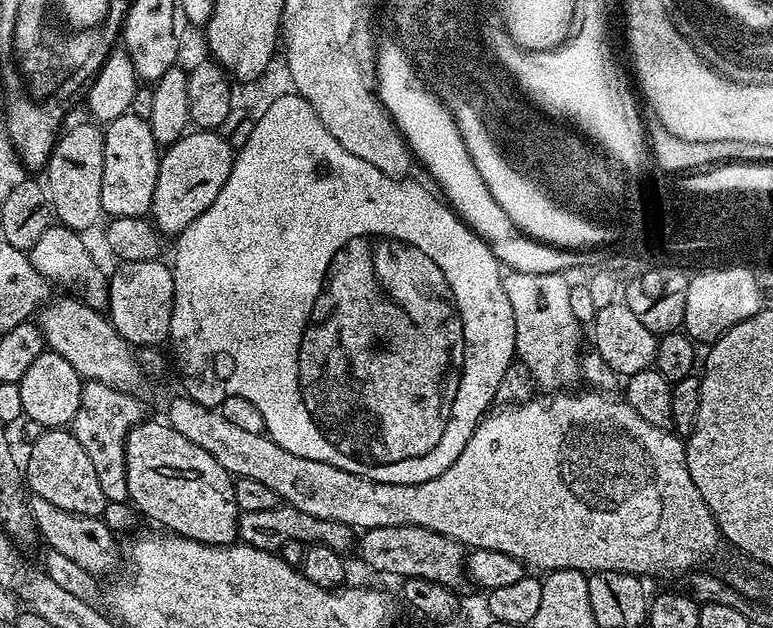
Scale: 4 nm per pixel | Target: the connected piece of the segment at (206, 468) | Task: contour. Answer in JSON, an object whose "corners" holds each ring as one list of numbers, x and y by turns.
{"corners":[[151,418,145,419,143,422,134,425,130,430,130,434,126,438,126,446,124,447,124,457,126,458,126,482,128,483,128,500,134,505,135,511,141,512,144,516,149,516,156,524,161,524,161,529,167,530,169,533,184,536,188,540,196,540,199,544,235,544,238,540,240,531,240,514,234,502,234,483,233,477,229,472,221,466,214,457,206,454,206,450,202,450,202,446,194,446,194,442,190,442,190,438,182,438,182,434,178,434,178,430,174,430,172,425,167,422,159,424]]}

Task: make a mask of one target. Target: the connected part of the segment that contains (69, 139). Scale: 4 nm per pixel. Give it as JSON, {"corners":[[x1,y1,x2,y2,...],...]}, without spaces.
{"corners":[[95,123,76,124,57,139,46,165,46,191,55,219,65,228,83,233,102,216,102,166,104,133]]}

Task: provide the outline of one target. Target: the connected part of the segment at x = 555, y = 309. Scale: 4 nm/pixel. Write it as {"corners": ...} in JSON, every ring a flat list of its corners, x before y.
{"corners":[[509,271,504,276,506,298,510,298,510,310,514,310,514,326,516,327,516,356,519,363,528,367,533,385,548,394,556,394,561,390,573,387,572,383,581,379,580,332,582,326,574,318,570,310,570,290,572,284,569,277,562,272,554,274,526,274]]}

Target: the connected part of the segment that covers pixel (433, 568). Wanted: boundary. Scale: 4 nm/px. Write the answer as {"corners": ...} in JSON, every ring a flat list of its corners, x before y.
{"corners":[[395,524,385,528,366,528,359,533,358,548,360,544,360,556,376,572,389,572,399,578,422,578,435,584,441,584,447,588,459,589,460,583,466,580,466,548,465,545,452,540,446,534,438,534,434,530,426,530,422,526,410,526,409,524]]}

